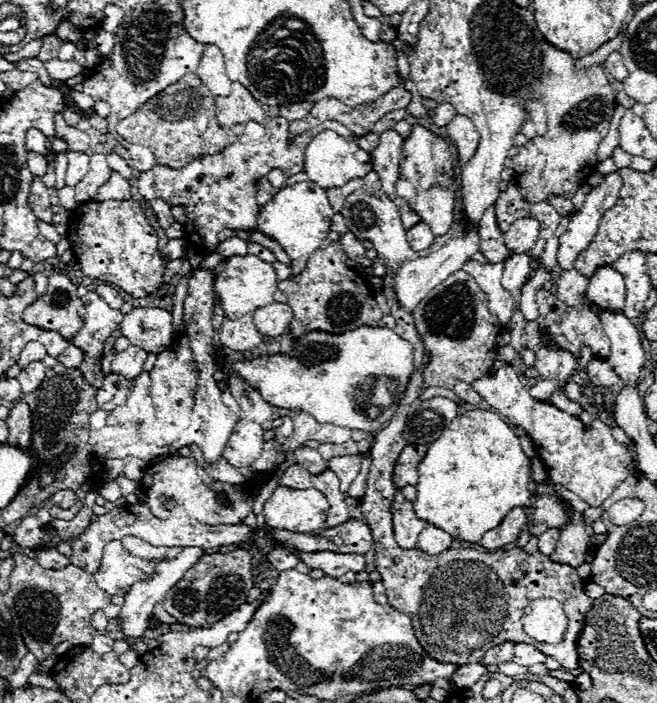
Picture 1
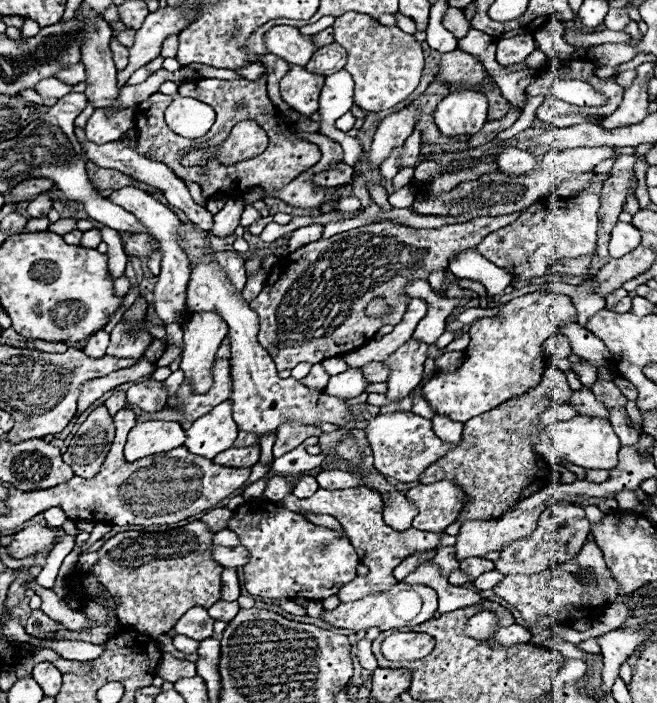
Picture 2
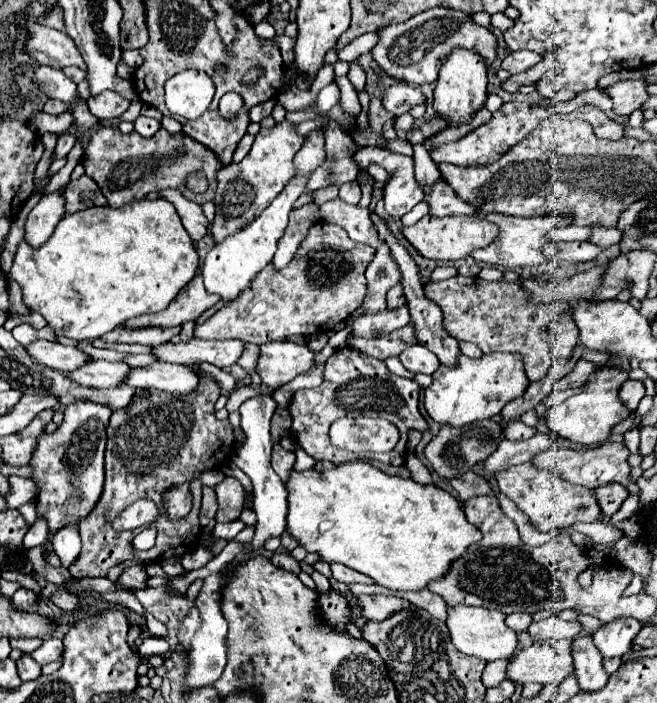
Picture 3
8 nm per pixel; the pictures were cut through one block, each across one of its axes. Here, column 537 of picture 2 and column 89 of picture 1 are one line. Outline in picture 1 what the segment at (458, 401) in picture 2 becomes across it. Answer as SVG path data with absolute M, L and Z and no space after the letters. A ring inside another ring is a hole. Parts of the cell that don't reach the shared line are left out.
M88 292L82 298L82 304L86 308L86 316L80 332L76 334L76 338L72 338L72 344L84 352L84 360L78 370L84 374L90 386L100 388L104 380L104 374L100 372L102 348L106 338L110 338L122 322L122 314L118 310L112 310L96 292Z

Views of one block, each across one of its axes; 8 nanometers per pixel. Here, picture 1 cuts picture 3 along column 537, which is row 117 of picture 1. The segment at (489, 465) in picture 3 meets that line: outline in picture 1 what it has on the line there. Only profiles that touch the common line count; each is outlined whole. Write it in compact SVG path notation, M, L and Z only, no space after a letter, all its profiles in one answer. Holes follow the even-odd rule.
M438 104L438 106L434 108L434 124L442 128L442 126L446 126L446 122L452 120L456 114L458 114L458 112L454 110L452 104Z

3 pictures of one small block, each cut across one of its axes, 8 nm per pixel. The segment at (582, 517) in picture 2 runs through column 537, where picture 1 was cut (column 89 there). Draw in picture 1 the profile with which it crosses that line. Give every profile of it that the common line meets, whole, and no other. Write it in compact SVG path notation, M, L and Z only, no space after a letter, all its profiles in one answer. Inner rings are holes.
M124 504L124 506L114 506L108 514L104 516L92 516L90 528L76 540L72 540L72 556L70 562L80 566L82 570L88 570L90 574L94 574L100 568L100 560L102 560L102 550L106 546L106 542L110 540L120 540L124 536L136 536L144 542L150 542L152 546L198 546L204 550L210 548L220 548L220 546L240 546L244 542L250 542L256 546L256 550L260 554L268 554L274 548L284 548L280 546L272 534L268 534L266 530L254 530L246 524L238 524L238 526L208 526L208 524L200 524L194 518L188 516L180 516L180 518L168 518L168 520L158 520L152 516L152 512L148 510L148 506L142 504Z

